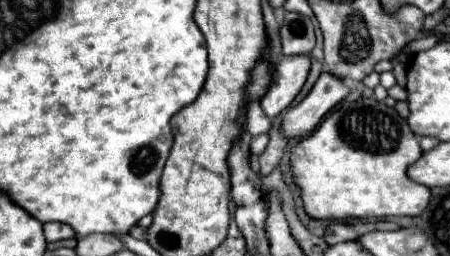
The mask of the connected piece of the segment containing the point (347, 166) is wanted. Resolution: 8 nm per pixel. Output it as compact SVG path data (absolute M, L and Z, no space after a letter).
M367 98L339 104L311 136L299 140L291 150L291 170L311 218L419 216L431 200L431 190L409 180L407 168L421 154L407 120L385 102Z

